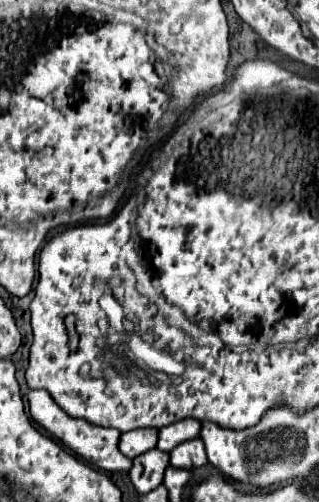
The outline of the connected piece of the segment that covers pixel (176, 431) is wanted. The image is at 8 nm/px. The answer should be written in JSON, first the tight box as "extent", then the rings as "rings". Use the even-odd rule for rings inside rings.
{"extent":[157,419,201,451],"rings":[[[183,419],[183,421],[177,421],[175,425],[167,425],[167,429],[159,429],[157,447],[161,451],[169,451],[187,439],[195,439],[199,435],[199,429],[201,429],[201,423],[195,419]]]}

